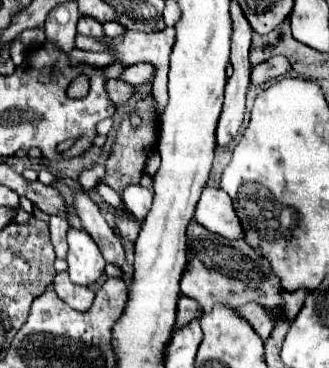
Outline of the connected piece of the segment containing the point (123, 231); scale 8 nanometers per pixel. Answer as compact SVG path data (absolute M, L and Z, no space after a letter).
M115 212L115 214L117 214L115 222L117 222L117 228L119 228L121 238L127 238L127 240L135 242L135 240L137 240L137 236L139 236L141 222L137 222L137 220L133 220L133 218L127 218L127 216L123 216L121 212Z

